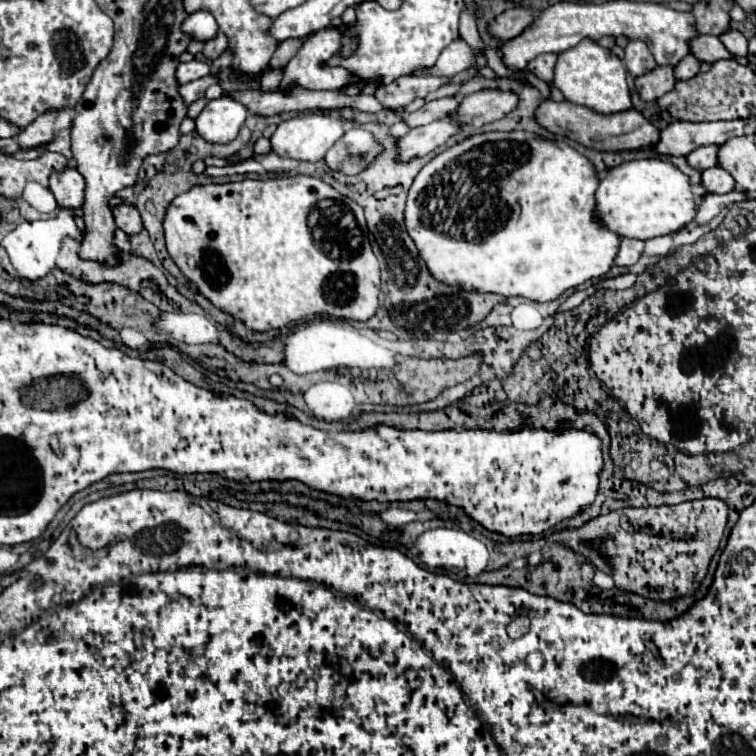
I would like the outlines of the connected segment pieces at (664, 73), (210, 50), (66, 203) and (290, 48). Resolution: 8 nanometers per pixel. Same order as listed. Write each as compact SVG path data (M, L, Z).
M657 66L655 70L635 78L635 90L641 100L651 102L667 94L675 86L673 66Z
M219 34L219 38L215 38L215 42L207 42L203 46L203 56L207 60L217 60L225 50L227 50L227 38L225 38L225 34Z
M67 168L59 174L51 174L49 190L53 192L61 208L81 208L83 206L85 180L75 168Z
M289 38L285 42L279 42L279 46L273 52L273 56L269 60L269 66L265 70L271 70L271 68L281 68L283 70L287 66L287 62L299 52L301 44L303 44L303 38Z

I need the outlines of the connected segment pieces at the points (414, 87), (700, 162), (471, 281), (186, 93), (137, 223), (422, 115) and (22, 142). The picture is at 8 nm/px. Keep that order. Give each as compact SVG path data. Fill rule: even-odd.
M403 76L393 80L391 84L381 84L375 88L375 98L385 108L399 108L415 98L425 98L429 92L437 90L439 86L447 84L449 78L437 78L437 76Z
M711 144L711 146L701 146L697 150L693 150L689 156L687 156L687 162L697 168L699 172L707 170L707 168L713 168L717 164L717 150L719 146Z
M531 132L475 134L421 168L409 188L405 228L435 280L463 290L551 302L565 290L603 276L619 252L619 236L601 228L593 218L597 184L593 164L563 140L545 140ZM453 166L457 170L447 182L443 180L443 188L437 192L435 178L449 174Z
M203 76L203 78L195 80L195 82L189 82L189 84L179 86L179 94L181 94L181 98L183 98L185 104L193 104L195 100L205 98L205 90L207 90L211 84L217 84L217 78L213 78L213 76Z
M131 204L115 206L113 208L113 218L115 218L117 228L121 228L129 236L139 234L143 230L143 222L141 222L141 216L139 216L139 210L135 206L131 206Z
M449 96L449 98L441 98L441 100L433 100L433 102L427 102L421 110L417 112L411 112L411 114L405 114L403 116L403 122L409 126L409 128L417 128L417 126L423 126L423 124L429 124L429 122L435 122L439 118L445 118L447 114L451 114L455 110L455 106L459 106L459 98L457 96Z
M47 112L43 116L39 116L33 124L29 124L25 130L21 130L17 134L19 148L29 150L29 148L49 144L53 140L53 124L55 124L57 116L59 116L59 112Z

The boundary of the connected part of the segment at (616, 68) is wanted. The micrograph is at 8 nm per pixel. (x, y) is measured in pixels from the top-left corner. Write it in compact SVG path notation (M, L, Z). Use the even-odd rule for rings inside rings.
M589 38L557 56L553 84L563 92L563 96L569 102L587 106L599 114L611 114L611 112L621 112L631 108L625 64L611 50L601 48L597 42Z

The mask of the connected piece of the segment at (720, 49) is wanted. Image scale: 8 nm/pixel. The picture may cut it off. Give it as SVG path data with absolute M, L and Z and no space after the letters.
M695 36L689 40L691 46L691 54L699 60L699 62L717 62L721 59L733 59L733 55L723 46L721 40L717 36Z

